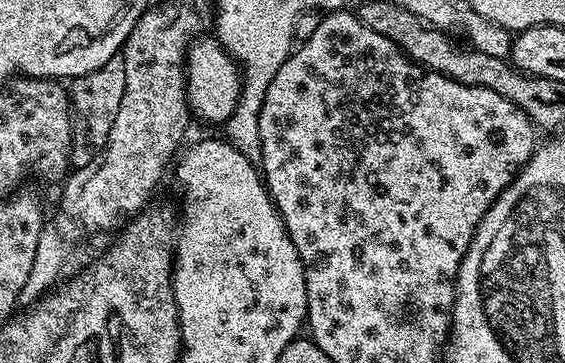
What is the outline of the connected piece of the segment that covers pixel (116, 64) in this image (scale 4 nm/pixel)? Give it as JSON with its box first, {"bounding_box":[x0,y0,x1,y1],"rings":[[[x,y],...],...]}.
{"bounding_box":[70,55,125,169],"rings":[[[121,55],[109,59],[109,63],[97,67],[97,71],[89,71],[89,75],[76,77],[70,82],[70,164],[75,169],[85,167],[107,146],[109,131],[113,127],[113,119],[117,119],[117,111],[121,107],[121,95],[125,95],[125,59]]]}

